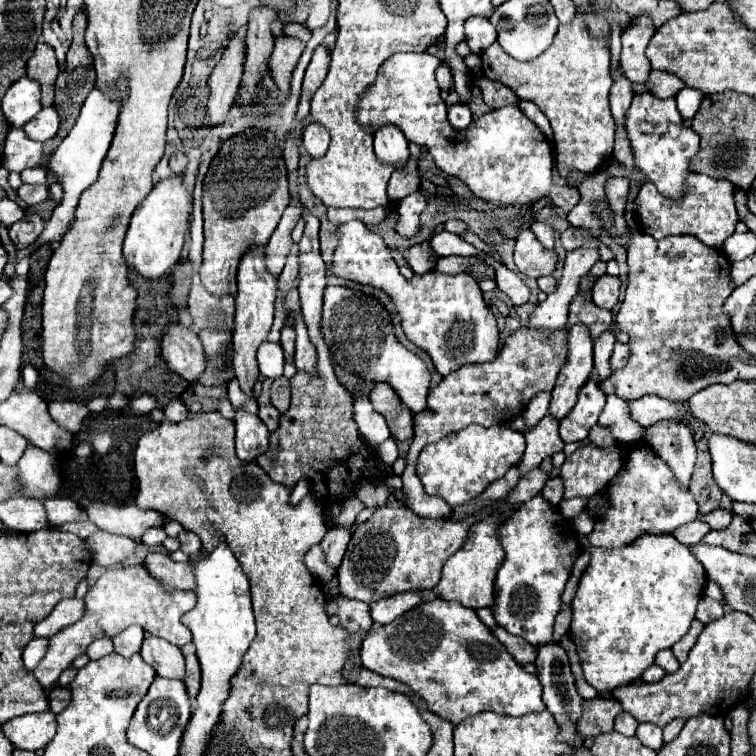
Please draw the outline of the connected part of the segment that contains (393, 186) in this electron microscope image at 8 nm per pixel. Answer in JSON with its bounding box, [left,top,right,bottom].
[388,158,420,202]

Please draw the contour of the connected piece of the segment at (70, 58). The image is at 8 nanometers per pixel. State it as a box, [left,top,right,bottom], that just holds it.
[44,10,96,152]

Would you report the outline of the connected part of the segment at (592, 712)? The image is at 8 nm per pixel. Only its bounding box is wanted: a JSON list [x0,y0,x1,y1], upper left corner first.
[578,696,622,736]

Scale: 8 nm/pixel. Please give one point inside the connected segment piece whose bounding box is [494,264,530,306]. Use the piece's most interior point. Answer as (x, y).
(509, 283)

